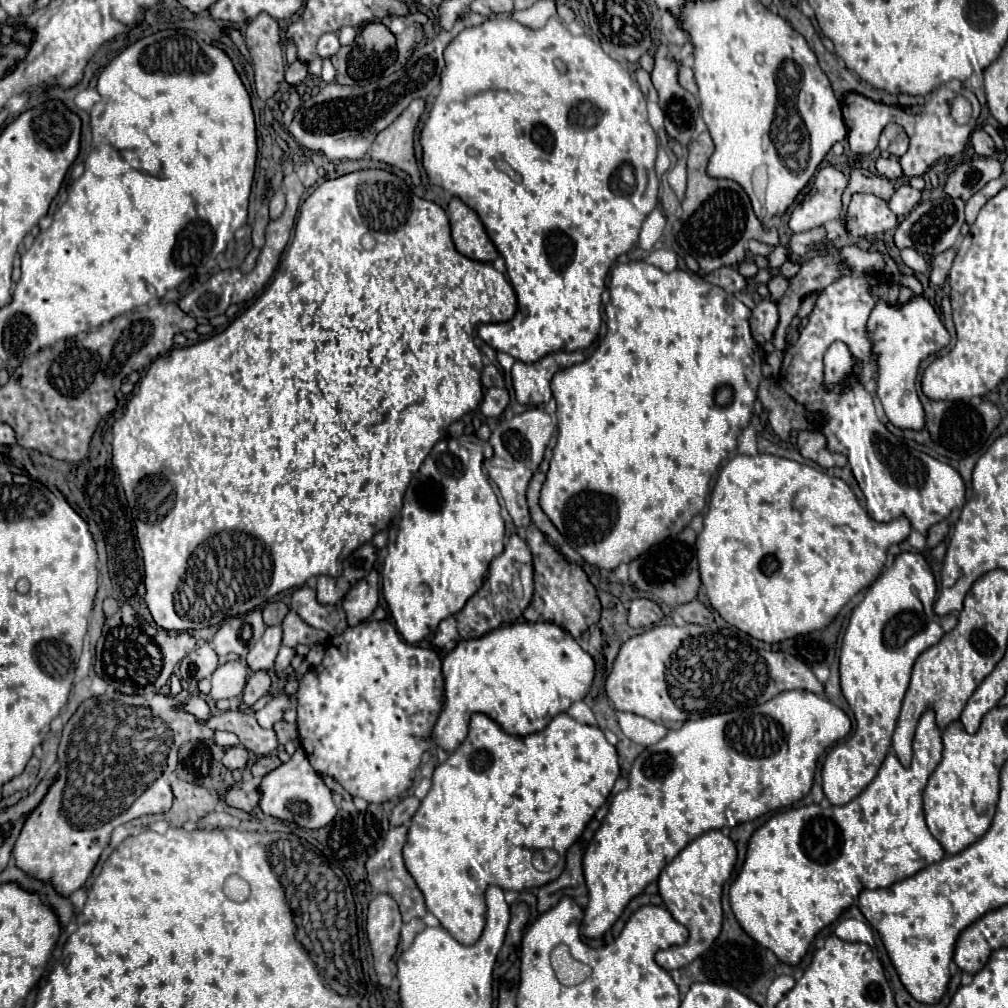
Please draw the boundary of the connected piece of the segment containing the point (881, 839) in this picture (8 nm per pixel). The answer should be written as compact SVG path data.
M926 710L916 728L914 758L908 770L902 768L896 754L890 752L876 778L852 802L830 808L822 808L818 804L790 808L778 812L762 828L758 828L750 838L744 866L730 886L730 906L744 932L752 940L758 940L764 948L772 950L780 962L796 966L808 952L814 936L838 920L838 916L852 906L862 890L890 888L894 880L914 876L918 868L926 868L926 864L942 860L944 848L928 832L922 812L922 792L930 772L938 766L938 760L942 760L942 732L934 722L934 712Z

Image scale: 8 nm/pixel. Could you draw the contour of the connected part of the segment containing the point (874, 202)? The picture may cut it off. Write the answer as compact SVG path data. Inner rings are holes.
M854 194L848 206L848 234L874 238L898 226L896 214L874 194Z

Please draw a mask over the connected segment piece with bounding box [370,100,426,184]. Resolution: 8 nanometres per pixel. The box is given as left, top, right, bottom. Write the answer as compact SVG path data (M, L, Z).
M414 100L386 130L376 136L374 146L370 148L374 160L402 168L412 176L414 184L420 184L420 170L414 156L414 130L424 108L426 100Z

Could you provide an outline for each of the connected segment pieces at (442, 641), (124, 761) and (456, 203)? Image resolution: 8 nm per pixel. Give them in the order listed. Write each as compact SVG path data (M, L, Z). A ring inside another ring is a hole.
M512 534L508 538L504 552L492 560L484 586L466 602L466 606L458 614L440 622L438 632L434 634L432 646L442 650L442 652L450 652L458 640L478 638L478 636L482 636L482 634L486 634L486 632L502 626L502 624L508 624L508 622L522 618L524 608L530 604L532 590L534 590L532 588L532 554L530 554L526 542L518 534ZM514 576L518 576L520 584L522 584L520 596L514 590Z
M182 690L180 694L158 692L150 700L144 696L126 696L120 692L84 700L62 730L56 780L48 788L38 808L34 808L34 812L28 816L14 844L12 854L16 866L42 880L52 880L58 892L68 896L86 882L108 844L110 832L116 826L144 814L166 812L172 804L172 788L168 776L176 770L178 748L186 740L208 740L214 736L214 732L206 728L194 714L184 712L182 702L188 702L190 698L192 692Z
M452 198L448 204L448 218L452 240L460 254L480 262L494 262L498 258L496 246L488 238L478 214L470 206L458 198Z

